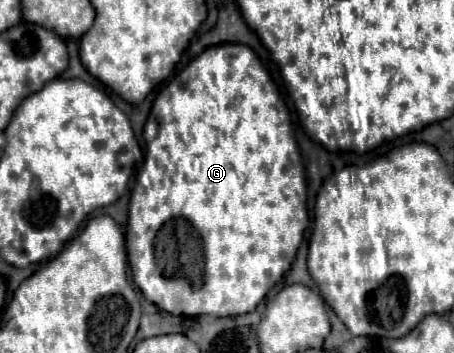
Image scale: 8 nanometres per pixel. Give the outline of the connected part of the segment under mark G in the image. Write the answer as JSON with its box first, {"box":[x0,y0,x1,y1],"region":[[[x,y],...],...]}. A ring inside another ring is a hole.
{"box":[125,43,309,317],"region":[[[223,43],[223,45],[207,47],[173,81],[169,81],[159,91],[157,99],[153,101],[149,119],[145,123],[143,137],[145,137],[145,143],[147,143],[147,155],[145,155],[143,169],[139,171],[135,187],[131,191],[129,223],[127,223],[125,232],[128,263],[129,267],[131,267],[131,275],[133,275],[135,285],[141,289],[141,293],[147,297],[147,301],[159,305],[163,311],[173,313],[173,315],[213,315],[213,317],[229,317],[231,315],[231,317],[235,317],[235,315],[255,311],[259,301],[269,293],[269,289],[283,277],[285,271],[289,271],[289,267],[291,267],[291,263],[295,259],[295,253],[299,249],[299,243],[303,239],[303,231],[309,225],[308,212],[305,211],[305,197],[307,197],[307,193],[305,193],[307,191],[305,189],[305,167],[303,167],[297,143],[293,139],[289,113],[287,113],[285,101],[279,97],[275,83],[271,81],[267,69],[263,67],[263,63],[255,55],[255,51],[251,47],[239,45],[239,43]],[[171,217],[183,217],[183,219],[191,221],[191,225],[201,233],[203,249],[205,249],[205,255],[207,255],[205,257],[205,281],[203,281],[201,287],[193,287],[187,279],[163,277],[159,273],[157,265],[155,265],[153,241],[155,241],[155,235],[157,235],[159,227]]]}

